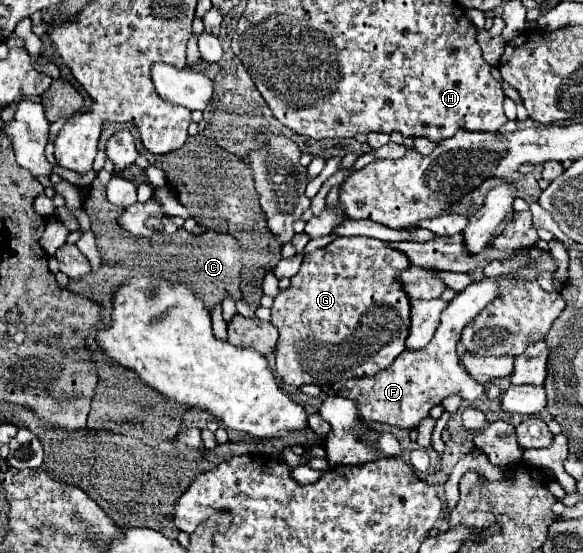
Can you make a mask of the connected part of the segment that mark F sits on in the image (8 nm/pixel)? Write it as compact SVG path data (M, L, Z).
M543 250L541 256L531 258L531 262L527 266L521 266L509 274L503 274L503 276L483 278L481 282L467 286L443 310L441 324L439 324L439 328L437 328L437 332L427 348L405 350L403 354L399 354L399 358L395 358L395 362L387 370L381 370L379 374L369 376L369 378L351 378L343 384L335 384L333 386L335 392L343 394L347 398L355 398L359 402L359 412L363 414L365 420L385 422L385 424L391 424L397 428L417 428L419 422L429 414L429 410L433 406L437 406L449 394L461 392L461 396L465 400L469 400L469 402L477 400L485 392L485 386L479 384L477 380L473 380L469 374L465 374L465 370L459 368L459 360L455 354L455 348L457 348L459 338L461 338L461 330L467 326L467 322L471 322L475 316L479 316L479 312L489 302L499 298L499 280L501 278L511 278L517 282L519 280L533 282L533 280L537 280L537 276L541 272L555 274L555 270L557 270L557 262L555 262L553 254Z

